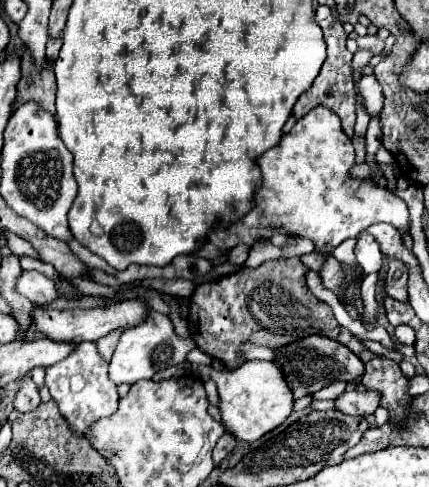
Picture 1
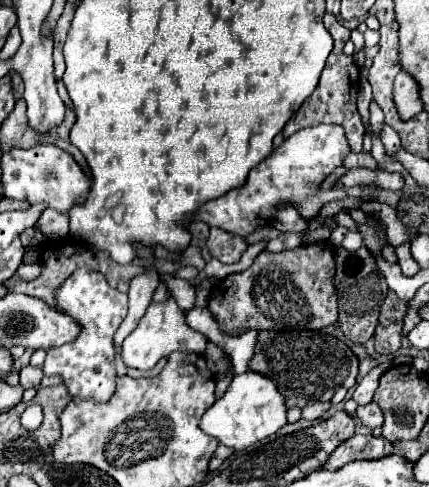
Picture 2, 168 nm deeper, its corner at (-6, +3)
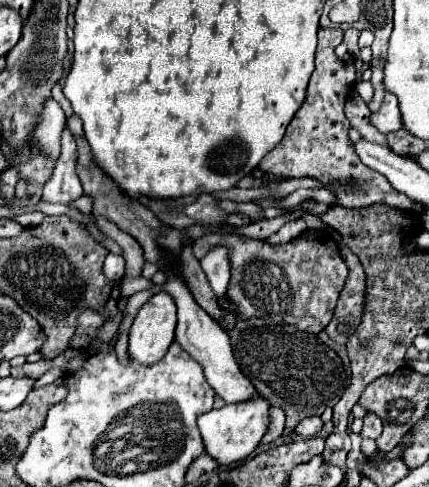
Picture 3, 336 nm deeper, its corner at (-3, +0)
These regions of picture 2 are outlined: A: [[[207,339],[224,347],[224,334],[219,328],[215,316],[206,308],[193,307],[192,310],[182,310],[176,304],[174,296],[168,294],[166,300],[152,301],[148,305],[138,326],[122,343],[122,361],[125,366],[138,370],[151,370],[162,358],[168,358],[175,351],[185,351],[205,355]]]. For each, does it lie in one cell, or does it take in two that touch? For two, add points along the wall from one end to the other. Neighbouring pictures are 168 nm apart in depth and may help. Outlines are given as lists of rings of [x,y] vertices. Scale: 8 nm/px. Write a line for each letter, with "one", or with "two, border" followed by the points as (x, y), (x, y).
A: two, border (187, 311), (185, 321), (207, 338)

